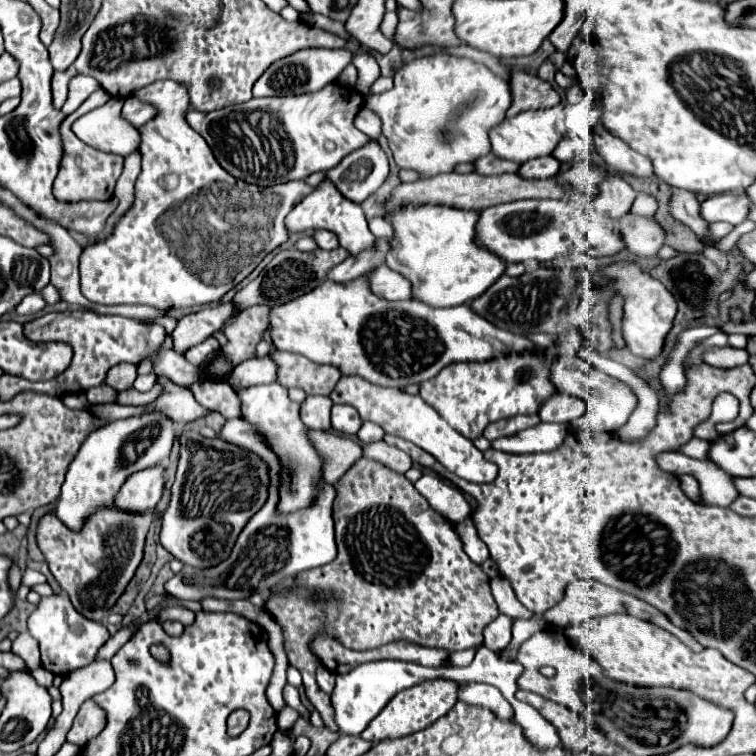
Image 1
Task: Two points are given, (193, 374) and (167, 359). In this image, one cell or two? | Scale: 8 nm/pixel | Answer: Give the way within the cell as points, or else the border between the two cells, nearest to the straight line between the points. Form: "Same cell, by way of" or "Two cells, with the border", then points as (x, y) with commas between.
Same cell, by way of (177, 375)

